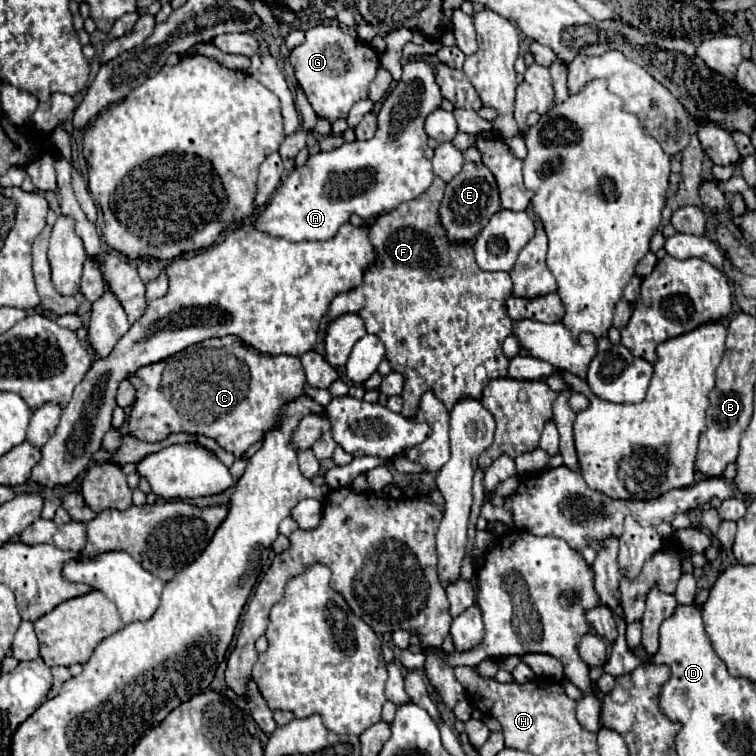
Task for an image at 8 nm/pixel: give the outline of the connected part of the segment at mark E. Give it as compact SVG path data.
M465 162L461 172L451 182L447 182L445 196L439 206L439 220L451 244L461 244L461 242L473 244L473 240L477 240L477 236L481 234L481 228L489 222L489 216L493 216L493 212L499 210L501 210L499 190L491 170L485 164Z

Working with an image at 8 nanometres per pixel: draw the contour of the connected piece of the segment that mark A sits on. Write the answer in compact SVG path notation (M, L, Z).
M423 58L407 60L401 80L383 100L377 114L375 136L367 142L355 140L331 152L309 156L303 168L295 168L287 176L253 226L273 238L291 242L329 240L337 234L341 224L349 222L351 214L369 222L391 212L401 202L417 198L435 178L431 160L425 158L427 136L423 124L425 116L429 116L433 108L439 108L441 100L443 96L435 82L433 64Z

